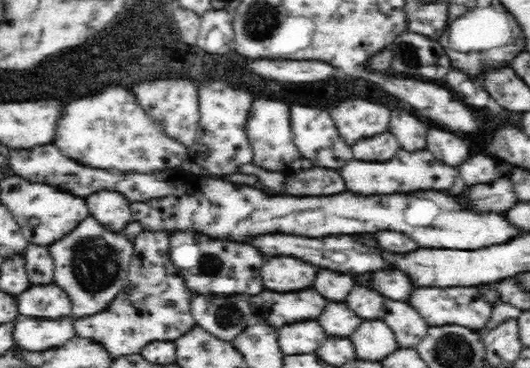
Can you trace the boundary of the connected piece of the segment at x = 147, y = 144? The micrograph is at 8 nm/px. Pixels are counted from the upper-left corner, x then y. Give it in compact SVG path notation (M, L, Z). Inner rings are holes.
M111 86L97 96L71 102L63 110L55 144L61 152L93 168L115 168L115 172L147 172L179 169L189 158L189 148L171 137L141 108L129 90Z

